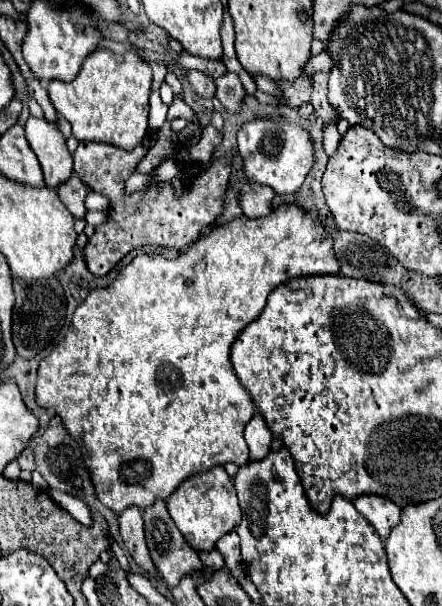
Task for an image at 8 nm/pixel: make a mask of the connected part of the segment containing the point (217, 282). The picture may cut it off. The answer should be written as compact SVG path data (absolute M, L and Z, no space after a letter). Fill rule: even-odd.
M279 206L265 218L237 218L233 222L227 222L225 226L217 226L211 230L207 236L201 236L195 244L189 246L187 252L179 254L175 260L163 260L163 258L151 258L151 256L137 256L133 258L127 266L123 266L117 272L117 278L105 286L105 288L95 288L89 292L89 296L83 300L83 304L75 310L71 328L67 336L63 338L61 344L39 364L37 370L37 384L35 384L35 400L37 406L45 410L53 410L59 418L69 436L77 442L81 442L87 450L87 460L85 468L93 480L93 488L101 504L105 504L111 512L117 516L131 506L137 506L139 510L145 510L155 504L155 500L169 500L169 496L175 492L175 488L189 478L191 474L211 470L215 466L223 466L227 462L233 462L237 466L245 466L249 462L249 450L243 440L243 430L247 422L255 414L255 404L251 396L241 388L233 366L229 362L229 348L235 342L237 334L253 322L261 310L265 308L267 296L273 288L279 284L291 280L291 278L301 278L301 276L317 276L317 274L337 274L339 264L331 248L331 238L327 232L321 228L319 220L315 214L305 214L299 206Z

